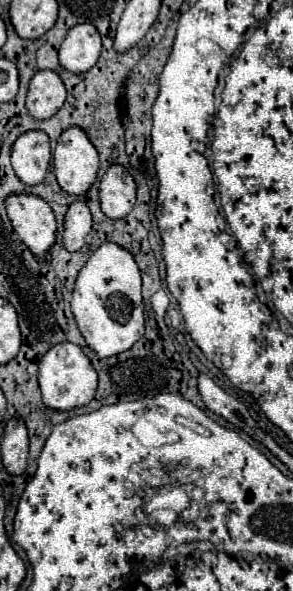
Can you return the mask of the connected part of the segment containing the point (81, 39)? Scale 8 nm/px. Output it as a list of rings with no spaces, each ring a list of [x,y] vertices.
[[[84,22],[70,28],[58,50],[58,58],[66,70],[80,74],[90,70],[98,62],[100,50],[102,40],[98,36],[98,30],[94,28],[94,24]]]

